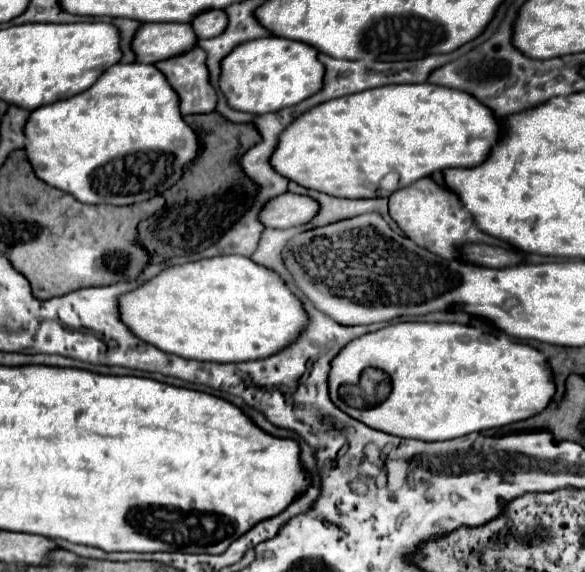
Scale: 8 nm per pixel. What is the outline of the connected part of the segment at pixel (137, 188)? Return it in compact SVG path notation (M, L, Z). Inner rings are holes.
M131 62L131 64L115 64L113 68L107 68L103 72L103 76L99 76L97 84L93 84L91 88L87 88L85 92L79 92L79 96L71 96L67 100L59 100L55 104L47 104L41 106L37 110L33 110L23 126L23 134L25 134L25 152L27 152L27 160L35 172L35 176L43 182L47 182L49 186L57 186L63 192L73 194L77 200L81 200L83 204L115 204L115 206L127 206L127 204L135 204L135 202L143 202L149 200L155 194L163 194L167 188L171 188L183 174L183 166L187 162L191 162L197 156L197 136L191 132L191 128L185 124L181 112L179 112L179 98L175 96L175 90L167 84L167 78L151 64L139 64L139 62Z

